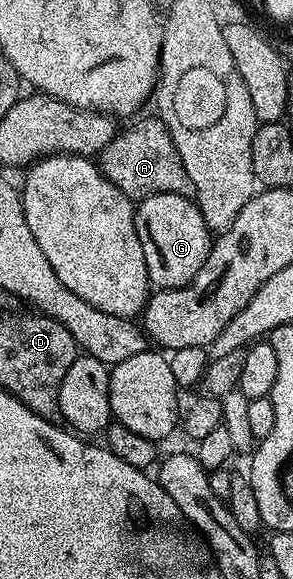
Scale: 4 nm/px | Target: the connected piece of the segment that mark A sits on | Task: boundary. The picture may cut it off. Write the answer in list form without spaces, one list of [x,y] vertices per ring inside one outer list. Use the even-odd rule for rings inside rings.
[[[155,115],[148,116],[145,120],[140,120],[137,124],[132,124],[128,129],[117,133],[117,136],[110,141],[100,151],[98,157],[100,173],[118,186],[122,194],[126,194],[129,200],[139,202],[145,200],[148,196],[154,194],[182,194],[183,196],[192,196],[192,183],[186,174],[186,166],[182,166],[182,158],[178,158],[178,150],[174,146],[174,138],[170,138],[170,130]]]

